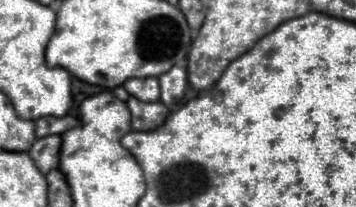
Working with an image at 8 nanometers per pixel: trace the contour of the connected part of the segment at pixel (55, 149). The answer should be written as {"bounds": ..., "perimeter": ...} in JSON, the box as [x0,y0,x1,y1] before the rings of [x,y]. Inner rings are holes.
{"bounds":[28,135,60,173],"perimeter":[[[50,135],[36,139],[30,147],[28,155],[34,159],[40,173],[50,173],[52,169],[58,169],[58,153],[60,153],[60,135]]]}

